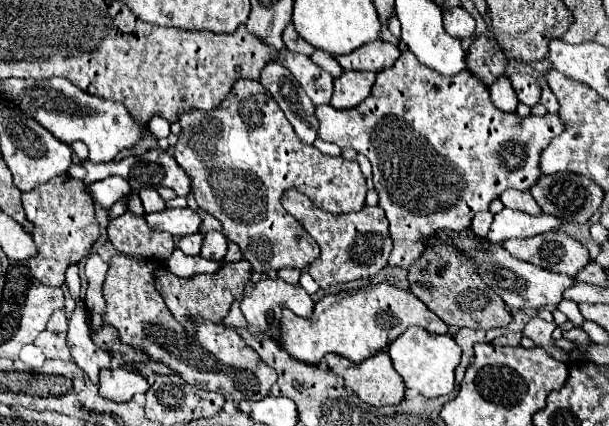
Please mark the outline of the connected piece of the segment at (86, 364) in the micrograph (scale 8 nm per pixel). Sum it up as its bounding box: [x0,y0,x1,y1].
[67,297,111,383]

